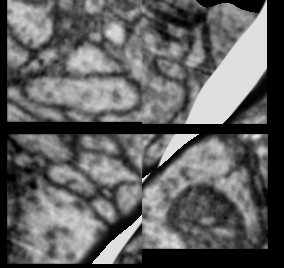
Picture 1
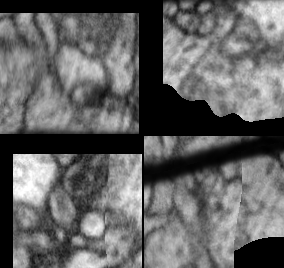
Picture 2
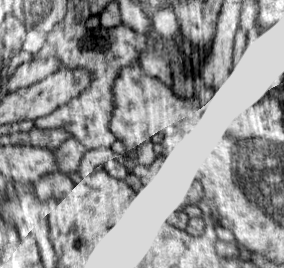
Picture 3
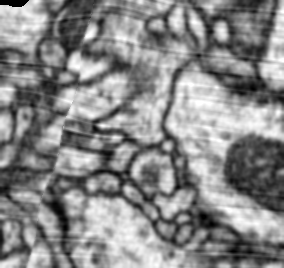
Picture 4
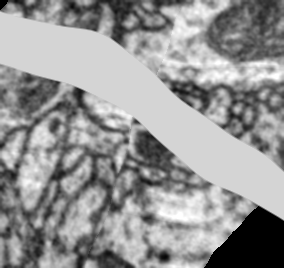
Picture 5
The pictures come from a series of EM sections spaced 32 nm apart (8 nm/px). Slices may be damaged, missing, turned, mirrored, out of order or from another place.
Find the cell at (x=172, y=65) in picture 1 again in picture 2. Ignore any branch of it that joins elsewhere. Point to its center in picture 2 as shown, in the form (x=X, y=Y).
(x=4, y=29)

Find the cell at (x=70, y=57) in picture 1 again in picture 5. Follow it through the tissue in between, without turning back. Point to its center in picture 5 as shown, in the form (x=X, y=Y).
(x=10, y=153)

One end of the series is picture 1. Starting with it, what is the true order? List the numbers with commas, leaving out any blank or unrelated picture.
1, 2, 4, 3, 5

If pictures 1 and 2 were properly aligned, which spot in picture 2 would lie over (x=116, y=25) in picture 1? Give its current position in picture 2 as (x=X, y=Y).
(x=93, y=216)

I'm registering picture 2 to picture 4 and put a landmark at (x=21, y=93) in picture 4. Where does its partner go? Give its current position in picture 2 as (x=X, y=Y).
(x=33, y=261)

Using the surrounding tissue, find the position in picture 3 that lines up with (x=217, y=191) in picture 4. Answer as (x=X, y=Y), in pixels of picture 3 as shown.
(x=223, y=191)

